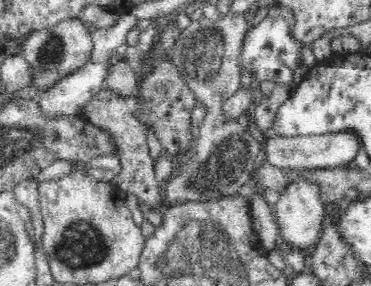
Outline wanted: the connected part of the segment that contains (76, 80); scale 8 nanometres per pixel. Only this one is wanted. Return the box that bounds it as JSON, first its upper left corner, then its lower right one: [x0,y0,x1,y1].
[37,54,126,118]

